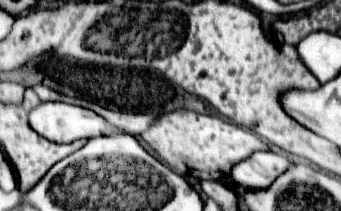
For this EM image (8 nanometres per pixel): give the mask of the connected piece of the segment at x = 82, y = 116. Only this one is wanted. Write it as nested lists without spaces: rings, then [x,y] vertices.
[[[41,102],[41,106],[31,110],[29,124],[33,130],[37,130],[37,134],[57,144],[69,144],[81,138],[127,134],[111,126],[93,110],[65,102]]]

